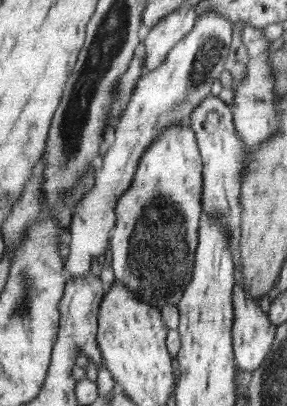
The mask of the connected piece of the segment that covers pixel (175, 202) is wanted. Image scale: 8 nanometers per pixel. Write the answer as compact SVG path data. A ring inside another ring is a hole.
M177 123L172 125L169 129L165 129L165 133L158 137L159 141L155 141L145 153L143 157L139 159L139 165L135 170L132 177L131 185L120 195L115 206L115 229L110 238L111 247L111 265L114 269L114 276L117 281L120 281L123 285L128 287L133 294L137 293L137 297L148 303L150 306L157 306L161 309L164 305L176 304L181 295L183 295L184 289L191 283L191 278L194 272L194 257L198 244L199 227L204 209L202 206L202 191L203 191L203 172L202 172L202 157L199 153L199 145L197 145L197 138L191 125L183 125L183 123Z

